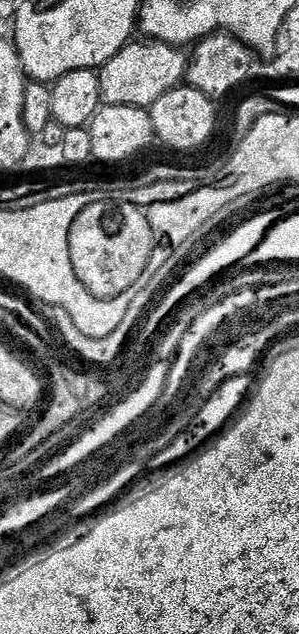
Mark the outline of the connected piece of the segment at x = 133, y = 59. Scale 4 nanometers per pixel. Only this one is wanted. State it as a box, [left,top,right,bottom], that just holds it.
[101,39,189,108]

